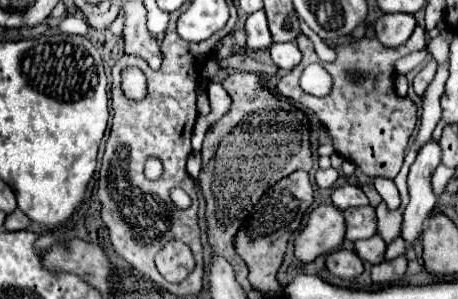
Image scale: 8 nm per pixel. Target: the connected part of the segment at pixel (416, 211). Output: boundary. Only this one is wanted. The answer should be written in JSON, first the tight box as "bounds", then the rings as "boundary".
{"bounds":[403,140,441,242],"boundary":[[[429,140],[419,148],[417,158],[409,168],[407,186],[411,200],[403,214],[403,238],[409,242],[421,236],[423,224],[435,206],[437,196],[431,190],[431,176],[439,164],[441,164],[441,146],[435,140]]]}

